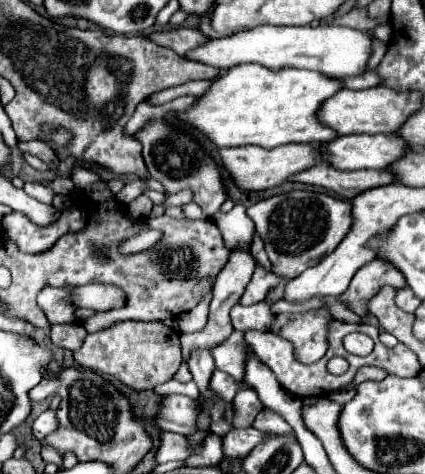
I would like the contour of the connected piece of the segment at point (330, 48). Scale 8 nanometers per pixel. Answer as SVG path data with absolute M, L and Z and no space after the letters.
M336 24L258 26L246 32L236 32L234 36L208 40L202 48L196 48L196 52L188 52L186 58L202 60L204 64L210 64L220 70L228 70L244 62L256 62L266 68L292 66L292 68L308 68L308 70L326 72L328 76L336 76L336 78L348 78L348 76L360 76L368 70L372 44L374 44L372 30L362 32L362 30L336 26Z

